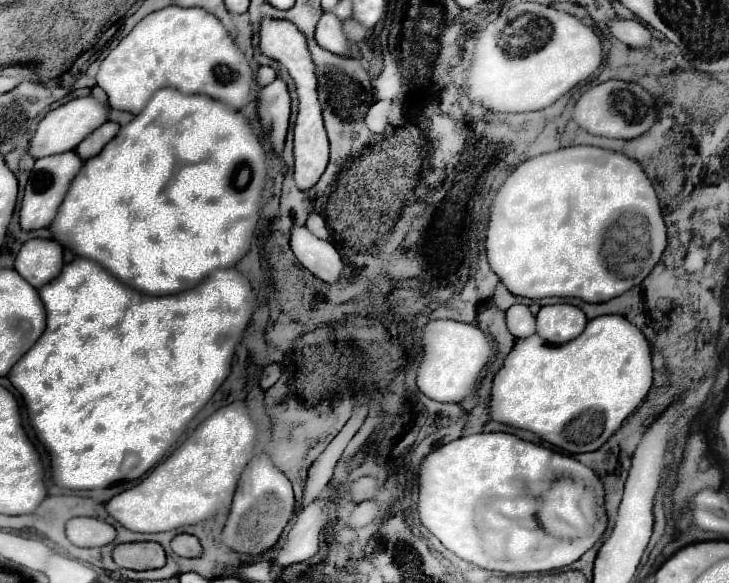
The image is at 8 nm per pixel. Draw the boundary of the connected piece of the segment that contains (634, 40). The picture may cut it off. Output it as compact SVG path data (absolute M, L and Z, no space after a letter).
M614 19L608 23L612 35L626 43L632 49L644 49L652 43L652 33L648 27L644 27L638 21L626 21L626 19Z

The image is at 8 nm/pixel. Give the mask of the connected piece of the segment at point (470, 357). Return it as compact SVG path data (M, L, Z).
M430 321L424 327L424 361L418 371L418 387L424 395L442 403L460 403L480 379L480 371L490 363L494 343L476 325L458 321Z

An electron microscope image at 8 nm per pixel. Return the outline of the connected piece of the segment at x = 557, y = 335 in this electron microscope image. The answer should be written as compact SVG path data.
M546 305L536 315L536 333L548 343L566 343L578 337L588 323L582 309L574 305Z

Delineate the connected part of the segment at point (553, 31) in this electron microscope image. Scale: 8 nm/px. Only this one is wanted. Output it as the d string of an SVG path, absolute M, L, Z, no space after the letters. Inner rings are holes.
M518 3L478 33L466 87L468 97L500 113L546 109L602 65L602 39L578 17L538 3Z

